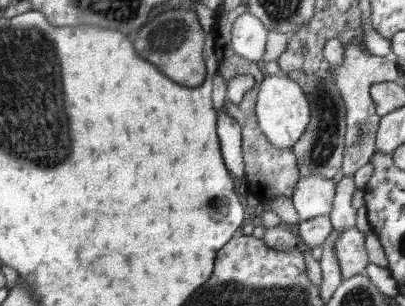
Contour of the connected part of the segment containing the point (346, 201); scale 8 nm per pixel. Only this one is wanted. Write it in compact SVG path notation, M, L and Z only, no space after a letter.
M344 176L334 188L334 203L329 218L333 230L346 231L355 228L357 209L352 206L352 196L356 192L353 176Z

